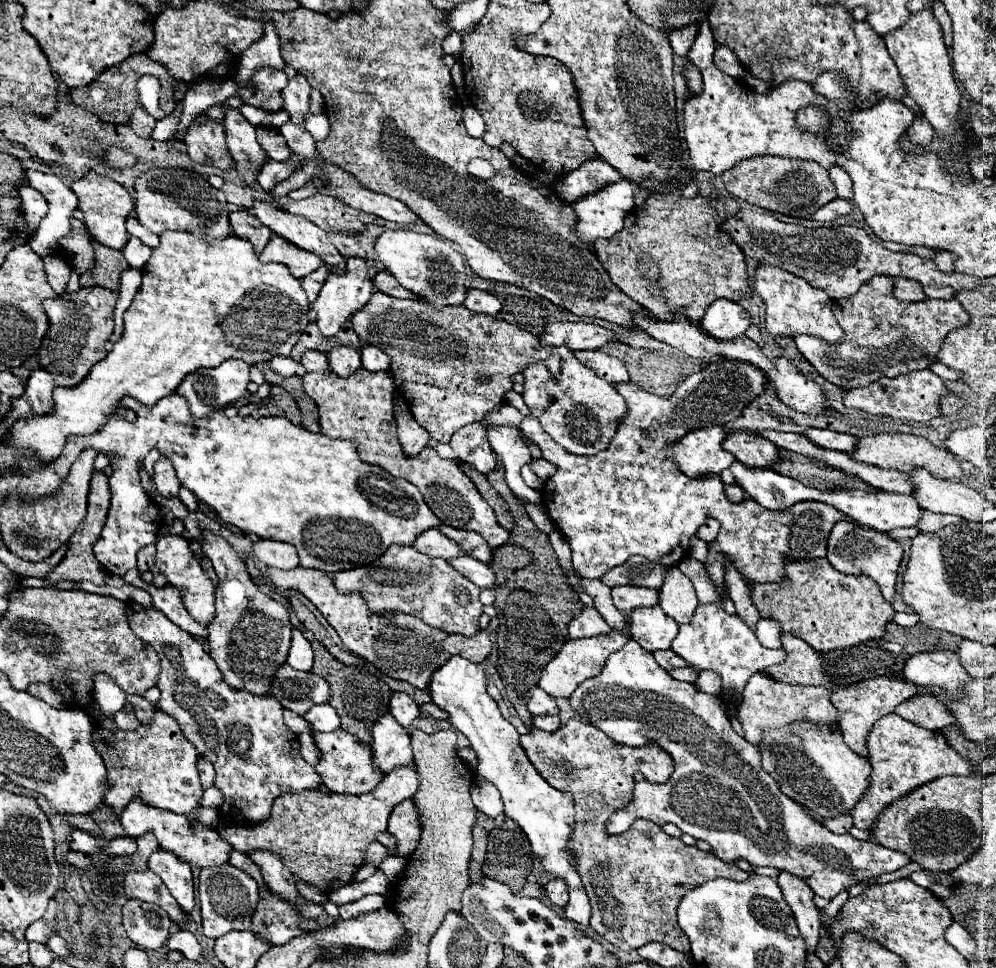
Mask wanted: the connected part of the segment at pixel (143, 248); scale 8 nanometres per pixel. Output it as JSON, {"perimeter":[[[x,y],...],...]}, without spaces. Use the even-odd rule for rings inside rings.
{"perimeter":[[[130,238],[128,240],[128,244],[124,246],[124,250],[122,250],[122,254],[124,254],[124,258],[128,260],[128,264],[130,264],[130,268],[144,268],[146,266],[146,262],[148,262],[148,258],[150,258],[150,248],[146,246],[146,244],[142,244],[138,238]]]}

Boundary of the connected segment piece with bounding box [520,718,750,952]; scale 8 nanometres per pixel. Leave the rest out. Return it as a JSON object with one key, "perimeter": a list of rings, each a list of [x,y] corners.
{"perimeter":[[[570,718],[558,732],[542,732],[538,728],[520,736],[528,760],[538,774],[556,790],[570,792],[576,804],[576,824],[566,844],[578,860],[576,872],[588,892],[592,904],[590,928],[618,950],[636,950],[648,942],[662,942],[678,952],[690,952],[688,936],[678,928],[676,908],[682,896],[714,878],[746,880],[750,874],[734,864],[722,862],[716,854],[686,846],[680,838],[672,838],[658,824],[638,819],[620,836],[606,832],[606,820],[618,808],[630,802],[634,774],[642,772],[648,782],[662,784],[674,770],[674,760],[658,744],[630,748],[612,742],[602,730]]]}

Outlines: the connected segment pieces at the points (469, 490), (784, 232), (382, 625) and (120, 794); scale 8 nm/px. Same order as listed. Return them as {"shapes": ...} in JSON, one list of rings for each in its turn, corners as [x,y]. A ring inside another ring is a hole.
{"shapes":[[[[360,368],[350,378],[340,378],[334,372],[328,374],[304,374],[304,390],[316,402],[320,414],[320,432],[330,438],[348,438],[358,442],[358,454],[364,462],[384,468],[396,478],[412,482],[424,496],[430,510],[446,526],[478,532],[488,546],[498,548],[508,542],[508,532],[496,522],[492,508],[486,504],[470,478],[460,470],[458,462],[438,456],[434,446],[426,446],[416,458],[404,454],[392,414],[394,380],[390,372],[366,372]]],[[[740,208],[730,220],[718,226],[726,232],[738,248],[752,258],[758,266],[776,266],[798,278],[804,278],[810,286],[824,290],[832,300],[848,298],[872,276],[900,276],[920,282],[922,286],[942,286],[944,272],[936,270],[928,260],[910,256],[904,252],[892,252],[874,242],[864,230],[852,226],[830,228],[804,228],[796,224],[784,224],[770,214],[760,214],[750,208]]],[[[302,566],[294,570],[268,568],[266,576],[268,576],[268,582],[278,590],[294,588],[302,592],[318,608],[318,612],[330,622],[330,626],[338,632],[346,650],[372,662],[382,674],[396,680],[410,682],[414,688],[420,688],[420,690],[428,688],[432,674],[440,666],[444,666],[452,656],[458,654],[470,662],[484,662],[492,650],[490,640],[480,640],[480,632],[472,638],[466,638],[462,634],[450,634],[440,628],[432,628],[422,620],[418,620],[416,616],[408,616],[402,612],[374,614],[368,610],[366,602],[358,592],[352,592],[352,594],[338,592],[334,588],[332,574],[326,574],[322,570],[308,570]]],[[[156,708],[150,722],[140,724],[136,730],[110,730],[94,722],[92,744],[106,766],[108,790],[104,794],[104,804],[112,808],[116,818],[120,818],[128,802],[136,796],[152,808],[170,810],[174,814],[186,814],[190,808],[200,806],[202,786],[196,770],[198,752],[184,738],[178,722],[160,708]]]]}

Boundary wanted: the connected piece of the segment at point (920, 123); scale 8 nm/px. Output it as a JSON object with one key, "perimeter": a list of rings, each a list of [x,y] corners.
{"perimeter":[[[920,114],[914,118],[912,126],[908,128],[910,140],[912,140],[914,144],[918,144],[918,146],[928,146],[928,142],[932,140],[932,134],[934,134],[934,130],[932,130],[930,122],[924,120],[924,116],[920,116]]]}

